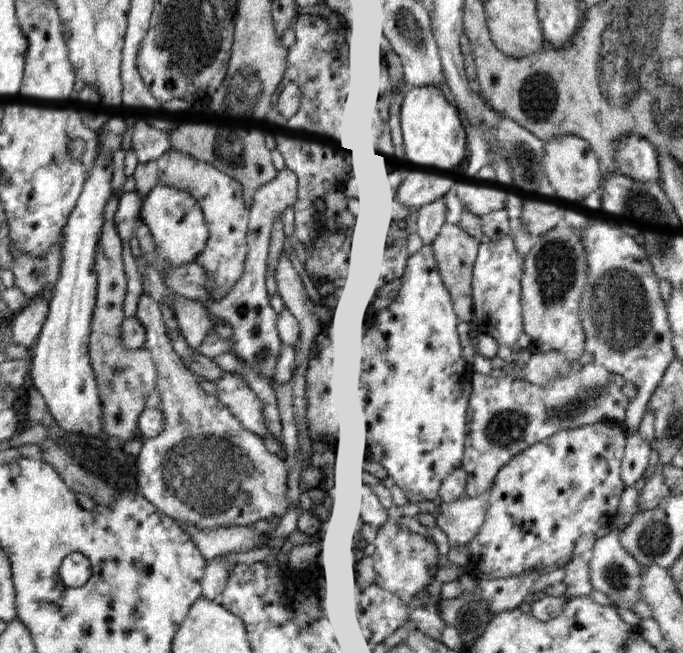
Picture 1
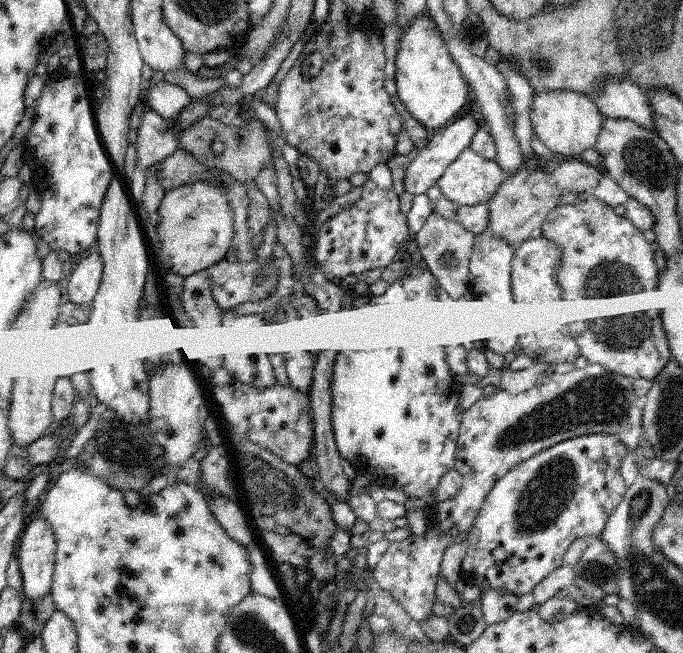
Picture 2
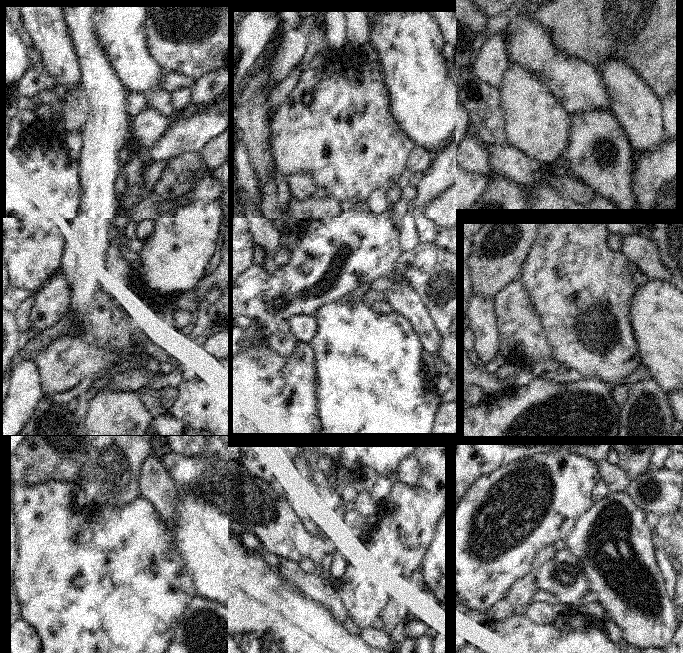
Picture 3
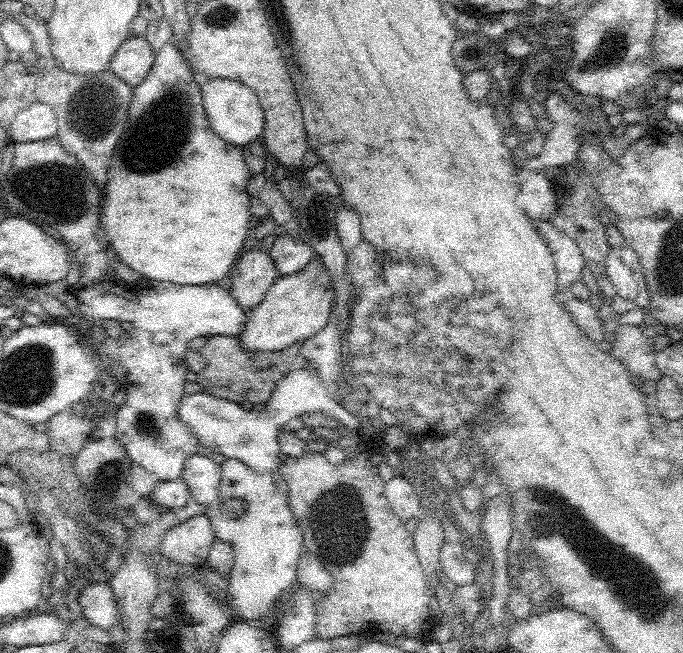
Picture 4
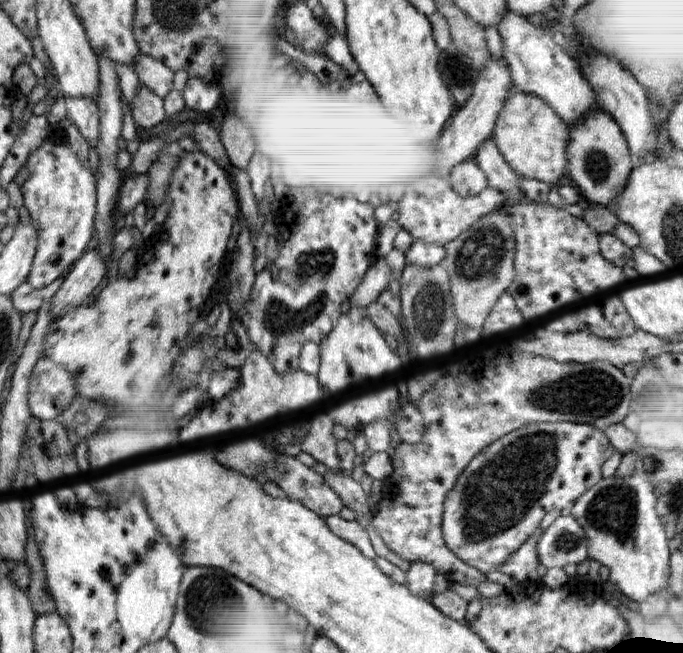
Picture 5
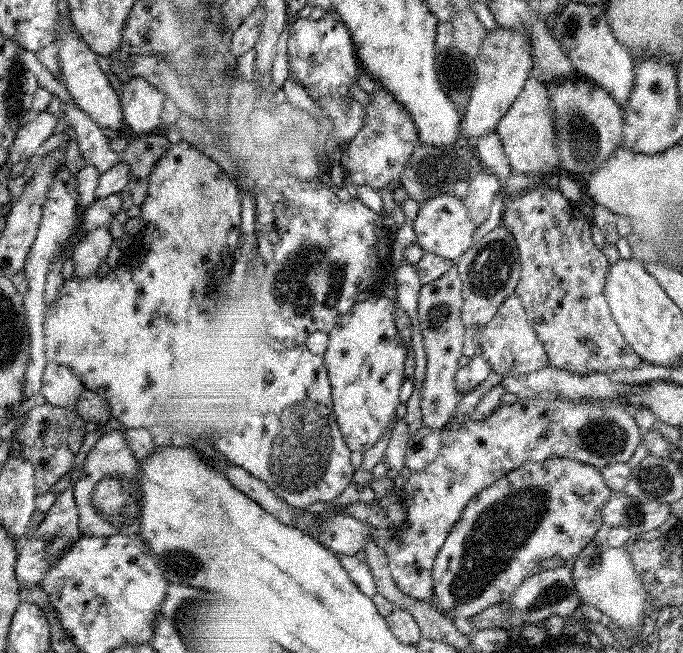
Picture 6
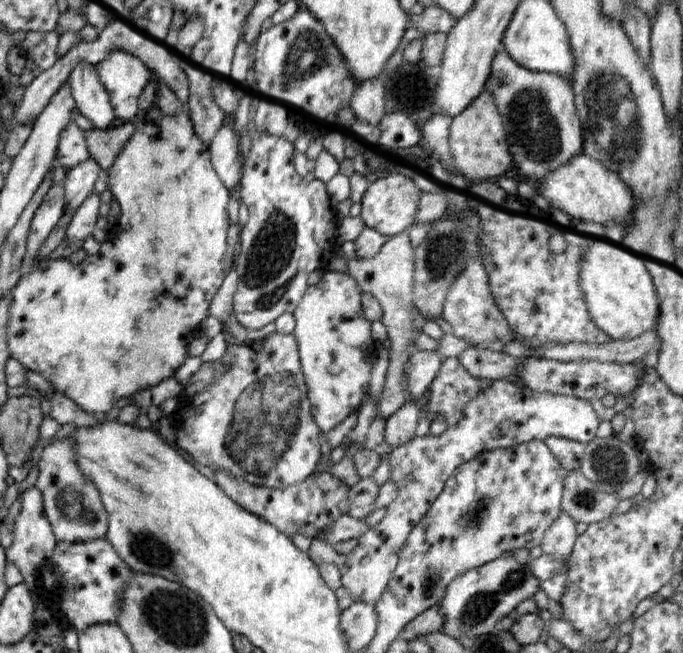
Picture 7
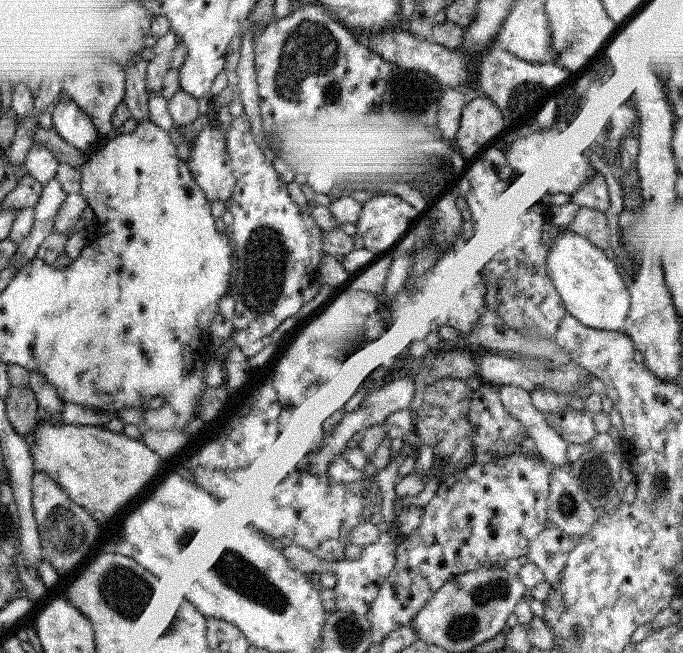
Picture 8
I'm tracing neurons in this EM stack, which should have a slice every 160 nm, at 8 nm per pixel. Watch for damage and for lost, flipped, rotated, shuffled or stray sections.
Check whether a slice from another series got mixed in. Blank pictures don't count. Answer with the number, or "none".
4

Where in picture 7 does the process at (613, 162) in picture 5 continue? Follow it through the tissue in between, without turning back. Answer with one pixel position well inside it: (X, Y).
(540, 112)

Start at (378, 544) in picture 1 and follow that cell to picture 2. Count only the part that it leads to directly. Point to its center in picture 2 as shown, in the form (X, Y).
(497, 434)

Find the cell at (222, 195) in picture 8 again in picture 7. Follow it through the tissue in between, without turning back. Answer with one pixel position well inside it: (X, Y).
(225, 153)

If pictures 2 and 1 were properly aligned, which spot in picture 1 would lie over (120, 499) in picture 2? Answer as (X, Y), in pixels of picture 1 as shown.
(61, 496)

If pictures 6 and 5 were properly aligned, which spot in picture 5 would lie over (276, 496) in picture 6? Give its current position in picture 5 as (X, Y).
(252, 459)

